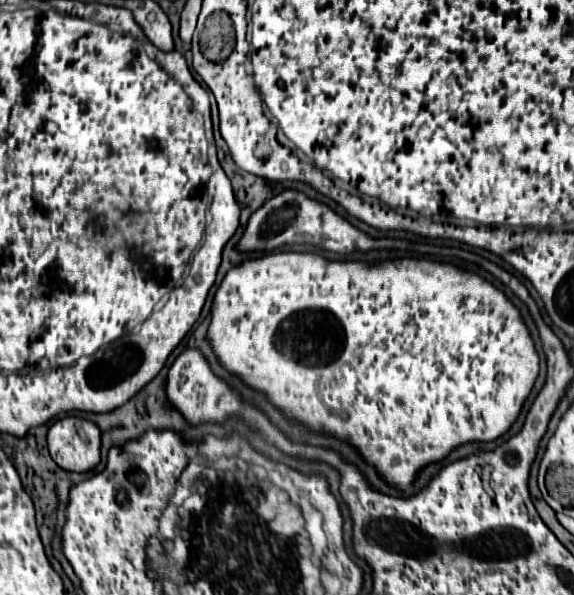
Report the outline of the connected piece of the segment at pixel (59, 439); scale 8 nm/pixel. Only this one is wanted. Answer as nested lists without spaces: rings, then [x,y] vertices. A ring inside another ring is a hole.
[[[80,415],[58,419],[48,429],[48,449],[62,469],[88,471],[100,463],[98,425]]]

